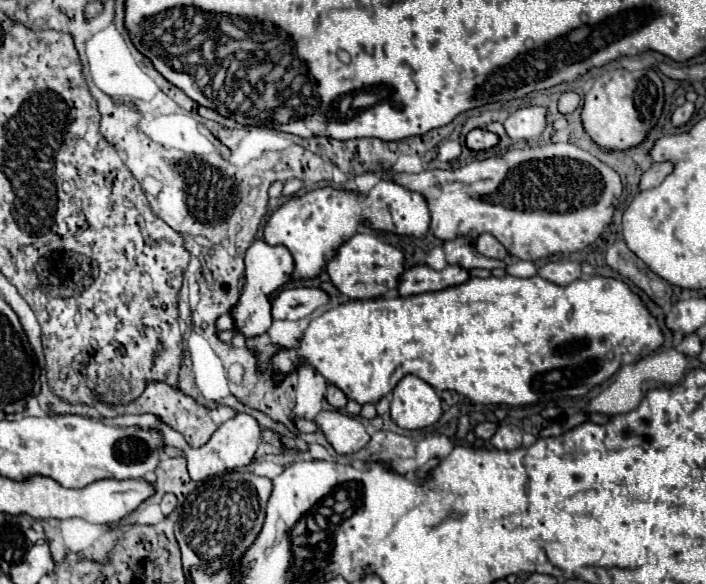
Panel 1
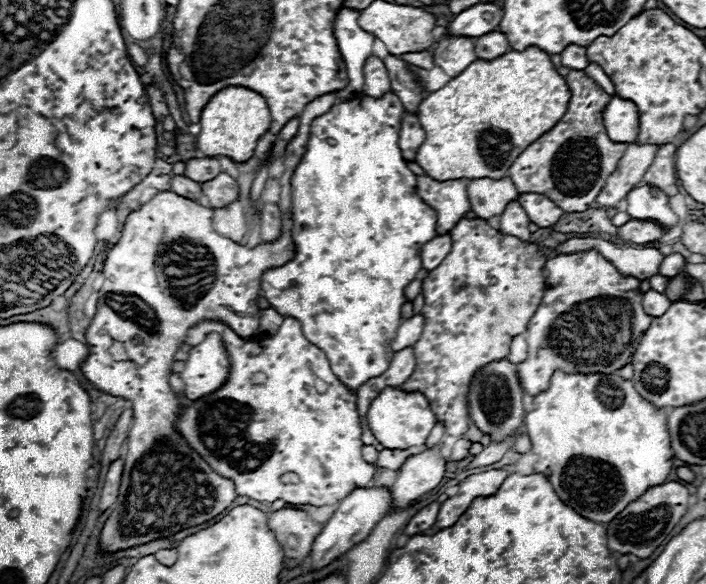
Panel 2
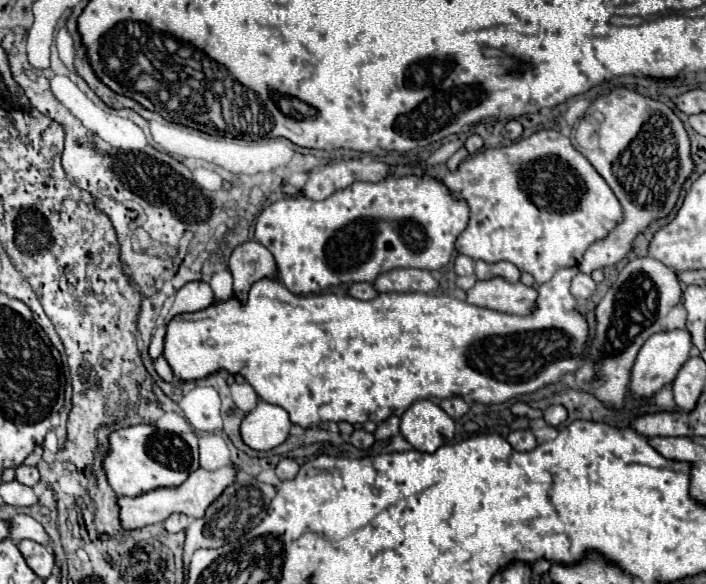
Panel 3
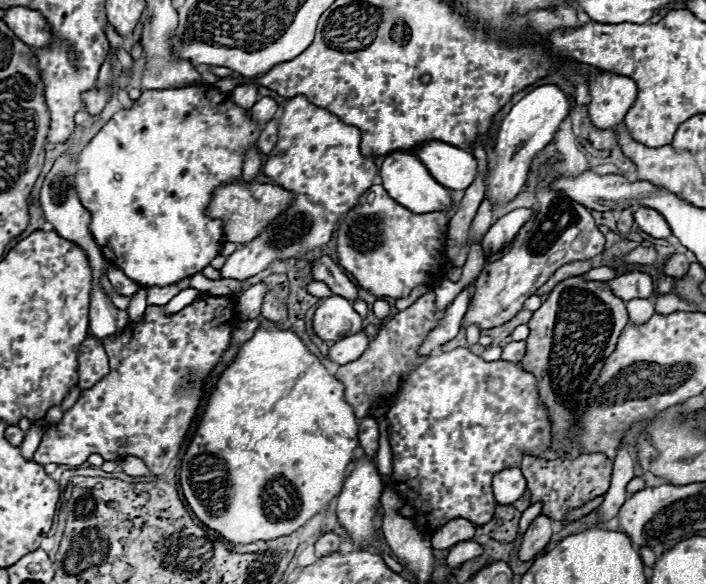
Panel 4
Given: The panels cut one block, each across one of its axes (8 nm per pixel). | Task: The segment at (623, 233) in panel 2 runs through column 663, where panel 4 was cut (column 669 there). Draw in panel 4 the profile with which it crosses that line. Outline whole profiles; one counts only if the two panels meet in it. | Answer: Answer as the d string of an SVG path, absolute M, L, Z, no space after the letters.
M638 208L638 212L634 214L634 220L638 224L638 228L654 238L668 238L672 236L668 222L652 208Z

